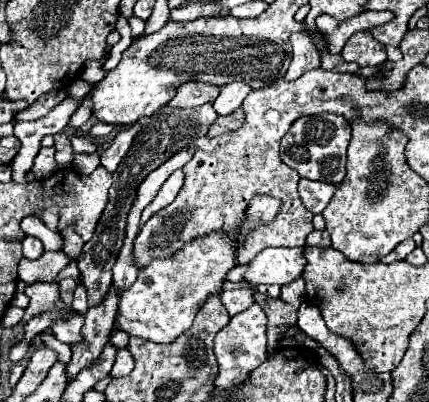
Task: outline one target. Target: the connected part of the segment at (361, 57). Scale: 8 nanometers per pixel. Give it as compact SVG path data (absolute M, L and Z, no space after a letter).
M369 30L355 32L353 36L349 36L341 56L345 62L357 62L359 66L375 66L387 60L385 46L377 42Z

